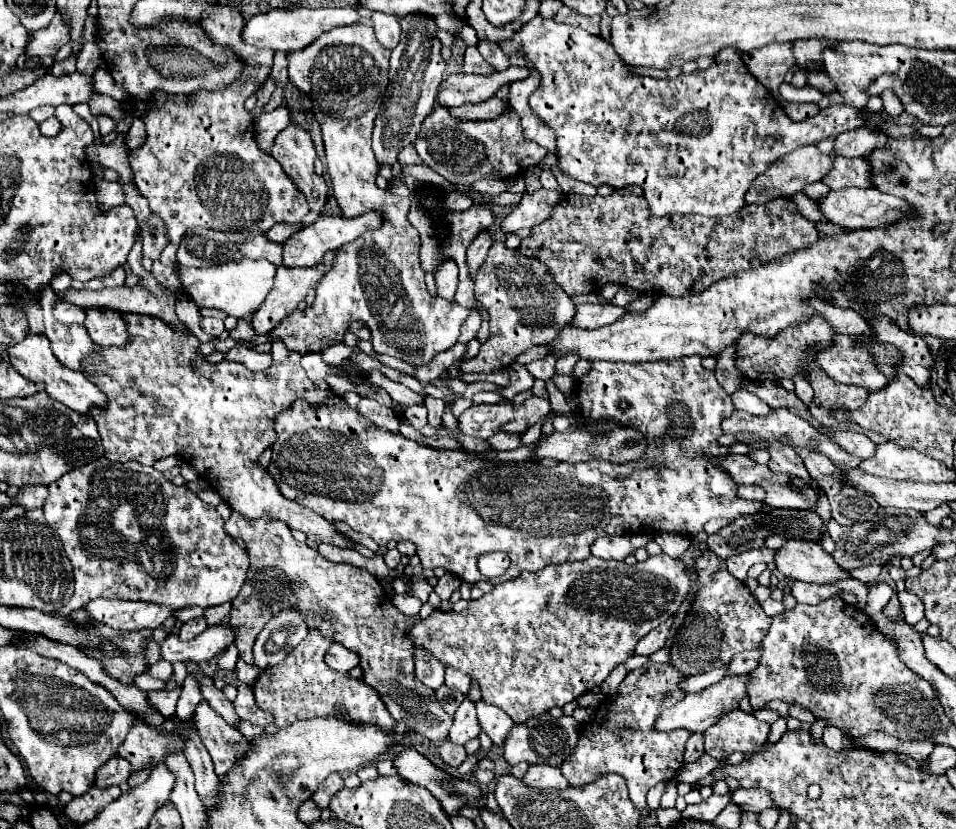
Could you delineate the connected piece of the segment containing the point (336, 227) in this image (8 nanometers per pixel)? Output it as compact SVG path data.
M367 211L365 215L359 215L357 219L345 219L343 215L321 215L315 223L303 227L299 233L295 233L283 243L283 265L285 267L313 267L323 259L323 255L329 249L339 249L341 245L355 241L365 231L381 227L383 221L385 219L381 219L377 211Z

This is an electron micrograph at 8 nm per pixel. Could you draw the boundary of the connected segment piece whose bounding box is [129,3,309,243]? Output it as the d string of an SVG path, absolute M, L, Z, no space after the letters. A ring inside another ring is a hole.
M213 5L213 11L203 11L199 17L199 25L213 39L213 43L229 45L233 53L241 59L239 77L229 83L219 93L209 93L205 89L191 95L165 95L163 91L155 91L149 103L157 103L149 115L143 115L143 123L147 129L145 143L129 153L129 163L135 175L135 185L139 193L147 199L153 213L161 215L167 225L167 235L171 243L179 243L187 229L191 227L207 227L215 231L269 231L275 223L299 223L307 213L309 205L293 181L281 171L281 165L267 153L259 151L253 137L253 115L245 111L245 99L255 93L269 77L273 67L273 53L253 53L241 39L241 31L245 27L243 11L233 5ZM249 81L249 93L241 93L245 83ZM191 97L193 103L181 105L179 99Z

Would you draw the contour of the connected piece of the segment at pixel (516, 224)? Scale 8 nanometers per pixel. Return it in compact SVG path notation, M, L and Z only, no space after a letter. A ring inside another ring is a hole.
M539 189L535 193L525 193L521 203L501 223L501 231L515 233L525 227L531 229L531 227L541 225L545 219L549 219L559 199L561 199L561 191L551 191L551 189Z

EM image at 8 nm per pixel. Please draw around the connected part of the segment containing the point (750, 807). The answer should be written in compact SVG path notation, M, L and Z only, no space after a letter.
M735 789L731 791L731 803L737 803L743 811L763 811L767 807L775 807L769 793L765 789Z

